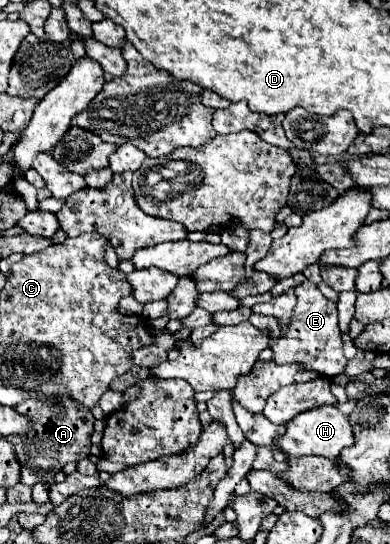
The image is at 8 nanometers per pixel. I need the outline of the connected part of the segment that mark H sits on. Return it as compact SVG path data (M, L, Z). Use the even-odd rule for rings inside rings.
M319 406L315 410L305 410L287 426L287 432L279 438L279 448L289 456L325 456L335 460L345 446L355 444L355 434L349 418L335 406Z

